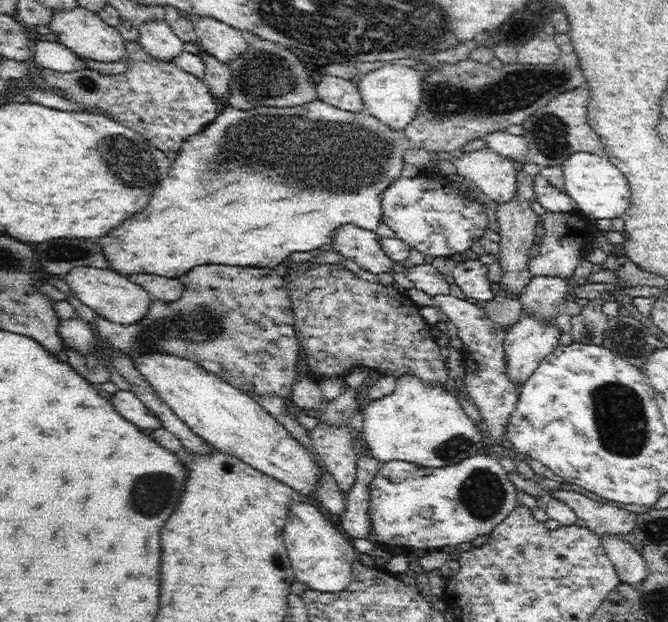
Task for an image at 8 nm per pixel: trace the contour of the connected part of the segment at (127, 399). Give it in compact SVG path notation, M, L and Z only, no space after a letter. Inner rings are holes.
M118 390L112 396L112 406L118 414L124 416L124 420L130 420L138 428L150 428L150 430L160 427L160 421L152 411L148 410L138 398L128 390Z

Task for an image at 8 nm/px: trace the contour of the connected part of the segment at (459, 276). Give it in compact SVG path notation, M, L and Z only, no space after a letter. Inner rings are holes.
M474 259L460 261L452 268L452 276L466 297L482 301L492 298L493 284L488 280L484 263Z

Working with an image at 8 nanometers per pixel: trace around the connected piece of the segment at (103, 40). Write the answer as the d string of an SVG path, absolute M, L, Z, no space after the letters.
M76 7L70 12L54 11L50 16L48 28L58 36L58 43L66 46L76 57L84 60L89 66L114 65L117 60L127 54L126 42L120 36L119 30L104 23L97 13Z

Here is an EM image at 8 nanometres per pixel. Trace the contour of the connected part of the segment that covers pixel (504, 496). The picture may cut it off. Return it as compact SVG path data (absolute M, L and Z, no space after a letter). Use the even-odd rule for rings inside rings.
M486 454L471 456L460 464L446 467L428 467L410 460L386 460L368 482L368 519L370 526L366 540L374 546L388 550L393 556L412 554L413 550L449 549L482 535L490 535L492 529L512 512L517 504L516 487L508 479L498 460Z

